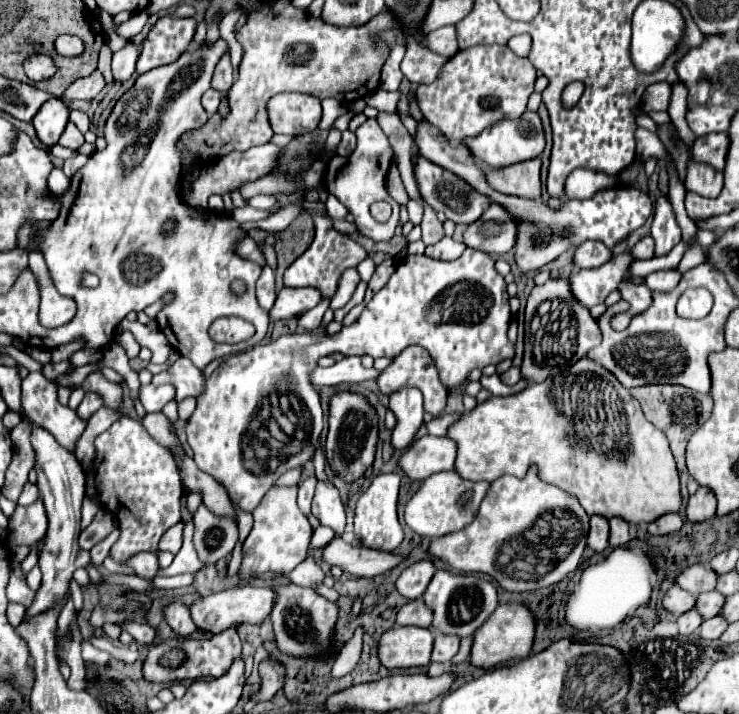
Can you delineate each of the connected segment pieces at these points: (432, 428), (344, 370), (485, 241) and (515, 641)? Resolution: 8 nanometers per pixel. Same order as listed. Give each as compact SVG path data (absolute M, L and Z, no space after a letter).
M435 417L433 421L425 423L425 427L427 427L429 435L443 437L443 435L447 435L447 427L451 425L451 421L453 421L453 417Z
M343 357L331 367L315 367L313 373L309 373L309 381L319 387L331 387L339 383L359 383L359 379L377 379L381 371L369 367L361 367L361 357Z
M491 203L483 217L471 225L463 235L465 245L489 255L505 255L513 249L517 239L517 221L501 209L501 205Z
M521 603L499 605L493 611L493 615L485 621L485 625L481 625L481 629L475 631L469 661L473 667L491 669L495 665L505 665L513 659L525 659L531 651L533 637L535 637L535 621L527 607L523 607Z

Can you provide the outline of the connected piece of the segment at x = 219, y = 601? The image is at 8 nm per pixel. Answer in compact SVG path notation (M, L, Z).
M235 587L207 597L197 597L191 603L191 615L197 628L211 632L213 635L233 627L237 623L261 623L273 609L275 593L269 587Z

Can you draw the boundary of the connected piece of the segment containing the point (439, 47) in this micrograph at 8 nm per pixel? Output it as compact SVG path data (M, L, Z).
M453 25L441 27L439 31L429 33L427 39L423 41L423 45L429 47L431 51L439 53L439 55L449 57L449 55L457 53L457 49L459 49L459 47L457 47L457 29L455 29Z

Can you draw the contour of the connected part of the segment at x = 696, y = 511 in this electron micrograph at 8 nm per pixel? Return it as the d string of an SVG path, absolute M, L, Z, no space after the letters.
M699 487L695 495L689 495L685 515L691 523L701 523L701 521L715 517L715 509L717 509L717 501L715 501L715 495L711 493L711 489Z

